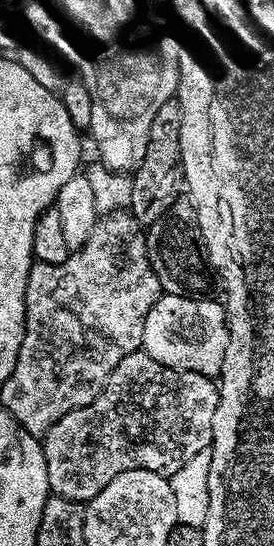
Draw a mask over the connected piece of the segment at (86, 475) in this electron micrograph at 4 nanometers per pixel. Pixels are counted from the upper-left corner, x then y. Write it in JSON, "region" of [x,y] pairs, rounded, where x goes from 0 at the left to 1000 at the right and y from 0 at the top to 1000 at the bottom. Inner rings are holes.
{"region":[[[580,667],[566,687],[551,687],[529,698],[412,698],[412,690],[391,692],[387,705],[376,707],[376,718],[343,731],[325,742],[310,742],[277,753],[237,756],[175,786],[172,795],[153,799],[157,835],[172,846],[172,888],[190,907],[219,907],[241,914],[266,914],[277,921],[314,923],[318,916],[354,910],[383,888],[398,888],[431,868],[456,866],[460,861],[551,861],[558,866],[620,874],[646,866],[682,844],[719,835],[719,830],[766,819],[770,795],[777,793],[777,756],[792,756],[792,734],[799,733],[799,711],[781,692],[755,692],[734,683],[650,679],[646,674],[617,674],[588,668],[588,687],[580,687]]]}

